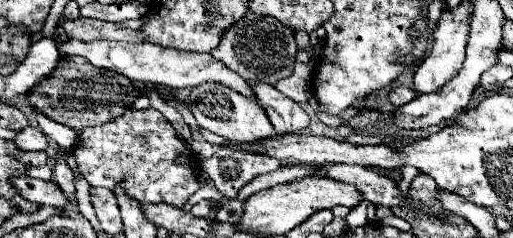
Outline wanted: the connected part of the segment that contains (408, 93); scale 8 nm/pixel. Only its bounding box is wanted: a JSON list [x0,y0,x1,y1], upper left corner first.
[389,87,417,107]

